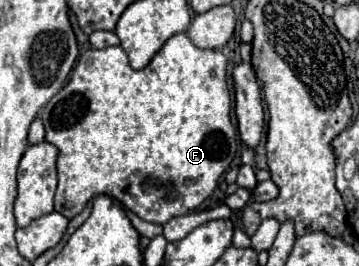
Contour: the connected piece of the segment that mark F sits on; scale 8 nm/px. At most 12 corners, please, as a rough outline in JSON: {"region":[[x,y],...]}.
{"region":[[88,49],[42,109],[54,210],[198,209],[236,153],[228,59]]}

